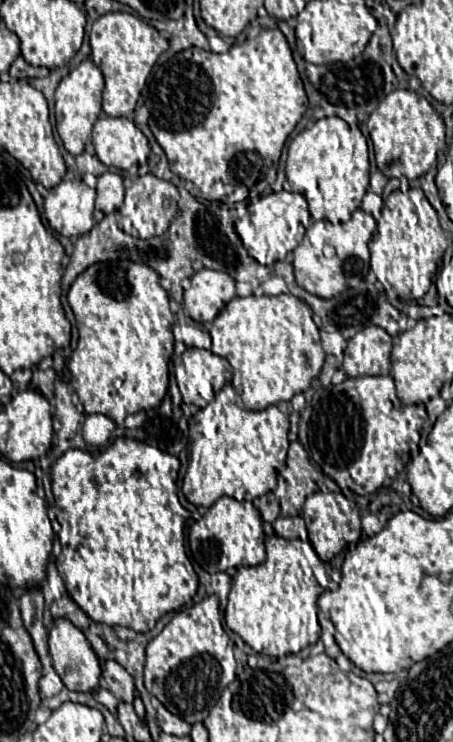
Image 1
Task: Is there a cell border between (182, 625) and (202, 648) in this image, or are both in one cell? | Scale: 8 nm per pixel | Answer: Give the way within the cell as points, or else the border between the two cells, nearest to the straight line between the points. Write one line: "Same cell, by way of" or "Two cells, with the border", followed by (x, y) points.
Same cell, by way of (192, 636)

